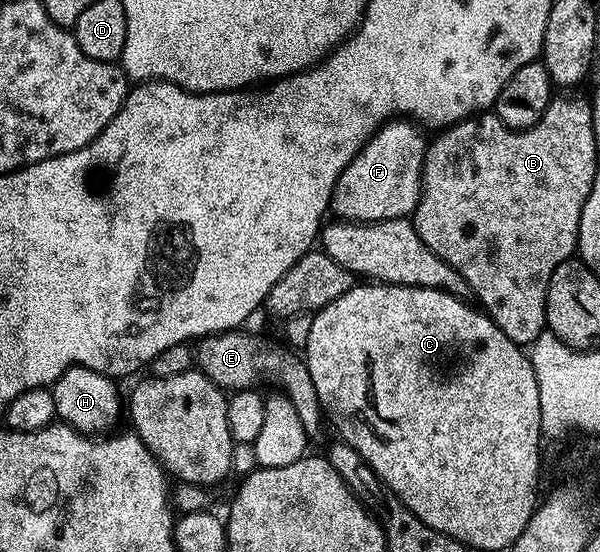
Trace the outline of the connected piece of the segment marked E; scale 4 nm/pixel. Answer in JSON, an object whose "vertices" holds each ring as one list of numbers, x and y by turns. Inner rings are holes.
{"vertices":[[234,328,200,339,195,346,195,362,201,373,225,392,248,390,256,387,256,382,274,382,277,385,274,387,286,394,291,404,295,404,295,412,299,412,299,420,303,420,303,428,308,437,317,438,321,434,321,418,323,422,319,392,315,392,311,372,304,361,292,349,281,346,276,346,257,334,248,334,245,328]]}

